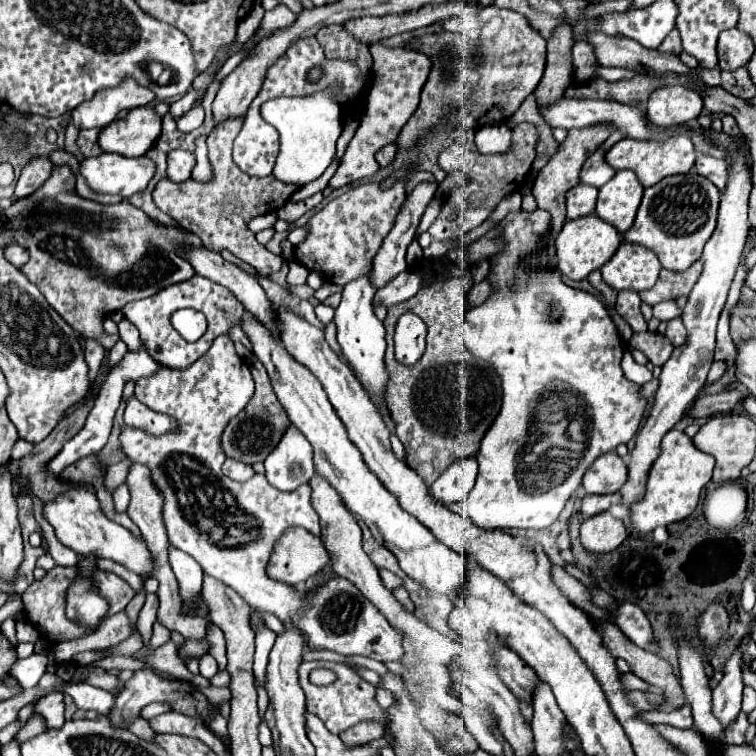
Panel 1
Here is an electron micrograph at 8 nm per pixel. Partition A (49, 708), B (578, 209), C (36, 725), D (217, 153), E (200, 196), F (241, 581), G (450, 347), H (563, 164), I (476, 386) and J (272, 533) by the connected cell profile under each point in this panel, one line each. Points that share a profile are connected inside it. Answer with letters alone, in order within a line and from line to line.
A
B
C
D E
F J
G I
H

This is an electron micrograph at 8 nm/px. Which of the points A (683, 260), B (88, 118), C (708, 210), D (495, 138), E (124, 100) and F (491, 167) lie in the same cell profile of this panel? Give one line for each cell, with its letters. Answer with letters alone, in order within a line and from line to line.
A C
B E
D
F

